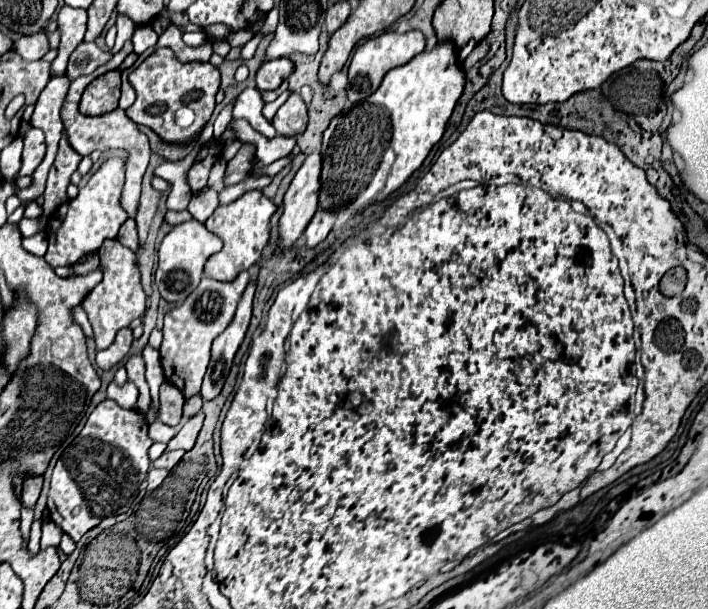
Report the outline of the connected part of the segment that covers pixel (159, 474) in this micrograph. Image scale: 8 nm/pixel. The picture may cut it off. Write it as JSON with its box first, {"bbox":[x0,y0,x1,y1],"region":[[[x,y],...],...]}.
{"bbox":[148,469,168,491],"region":[[[150,469],[148,471],[148,491],[154,491],[166,479],[166,475],[168,475],[166,469]]]}

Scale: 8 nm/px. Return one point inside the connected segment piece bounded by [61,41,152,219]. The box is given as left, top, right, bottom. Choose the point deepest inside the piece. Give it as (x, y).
(113, 131)

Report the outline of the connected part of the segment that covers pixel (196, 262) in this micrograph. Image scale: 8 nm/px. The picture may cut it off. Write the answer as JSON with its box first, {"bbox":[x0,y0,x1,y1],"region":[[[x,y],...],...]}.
{"bbox":[156,219,222,303],"region":[[[192,219],[192,221],[176,225],[164,237],[160,251],[158,251],[160,263],[156,269],[156,287],[162,295],[162,299],[166,299],[168,303],[182,303],[198,287],[202,273],[204,273],[204,263],[208,261],[208,257],[220,249],[222,249],[220,237],[210,233],[202,223]]]}

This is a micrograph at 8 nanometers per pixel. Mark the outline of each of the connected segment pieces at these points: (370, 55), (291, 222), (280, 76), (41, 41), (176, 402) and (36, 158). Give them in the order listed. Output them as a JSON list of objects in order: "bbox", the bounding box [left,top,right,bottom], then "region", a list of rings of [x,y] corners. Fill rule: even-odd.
[{"bbox":[346,31,426,103],"region":[[[384,31],[380,37],[372,37],[366,43],[358,45],[354,51],[354,57],[350,61],[350,67],[348,67],[348,89],[346,89],[348,99],[352,103],[358,103],[358,101],[364,101],[366,97],[370,97],[380,87],[382,77],[390,69],[408,63],[412,57],[422,53],[424,47],[426,47],[426,43],[424,43],[424,35],[420,31],[406,31],[406,33]]]},{"bbox":[280,151,322,249],"region":[[[320,151],[306,157],[284,197],[284,213],[280,217],[280,249],[290,249],[318,209],[318,177],[322,169]]]},{"bbox":[256,59,294,91],"region":[[[270,59],[264,61],[260,65],[260,69],[256,71],[256,87],[260,91],[268,91],[268,89],[278,89],[280,83],[294,71],[294,65],[290,59]]]},{"bbox":[14,31,48,61],"region":[[[42,31],[34,33],[34,35],[26,35],[26,37],[20,37],[16,43],[14,43],[14,49],[26,59],[26,61],[36,61],[36,59],[42,59],[42,55],[48,51],[48,39]]]},{"bbox":[160,381,184,427],"region":[[[164,381],[160,385],[160,421],[170,427],[180,425],[182,405],[184,405],[184,397],[182,397],[180,389],[176,389],[174,385]]]},{"bbox":[20,127,46,175],"region":[[[30,127],[26,133],[22,133],[24,139],[24,151],[22,151],[22,171],[20,175],[32,175],[34,169],[42,163],[46,153],[46,143],[42,137],[42,131],[36,127]]]}]

